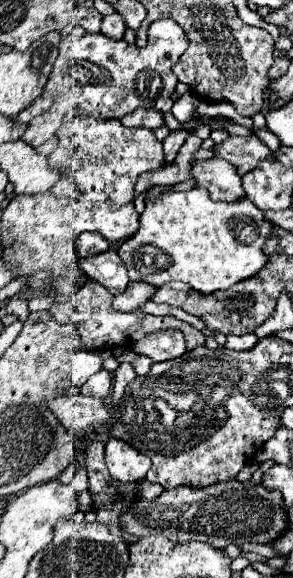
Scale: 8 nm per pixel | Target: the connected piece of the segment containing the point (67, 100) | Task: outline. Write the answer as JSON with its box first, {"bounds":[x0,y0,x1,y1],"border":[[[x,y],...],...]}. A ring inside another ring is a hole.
{"bounds":[21,18,189,162],"border":[[[171,18],[156,20],[150,27],[145,48],[137,48],[125,40],[105,40],[101,34],[61,38],[59,56],[45,86],[45,96],[55,98],[53,108],[43,116],[33,118],[21,140],[29,142],[37,154],[47,156],[49,162],[49,156],[59,146],[57,130],[75,116],[119,120],[135,108],[157,108],[159,112],[169,112],[173,106],[171,96],[177,86],[173,66],[189,46],[189,40],[185,40],[185,32]]]}

